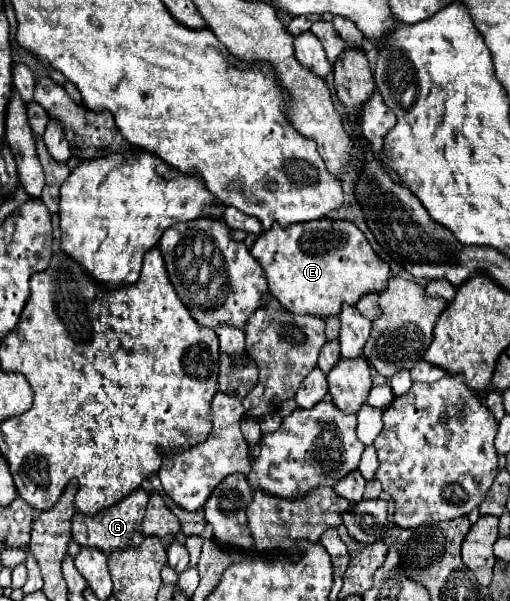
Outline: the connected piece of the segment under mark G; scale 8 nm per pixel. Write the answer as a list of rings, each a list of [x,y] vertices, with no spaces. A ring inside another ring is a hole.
[[[136,489],[130,495],[126,495],[120,503],[106,507],[96,515],[84,515],[78,511],[72,519],[72,539],[82,547],[96,547],[104,553],[110,553],[114,549],[138,547],[142,543],[140,523],[146,511],[146,503],[148,503],[148,493],[144,489]]]

